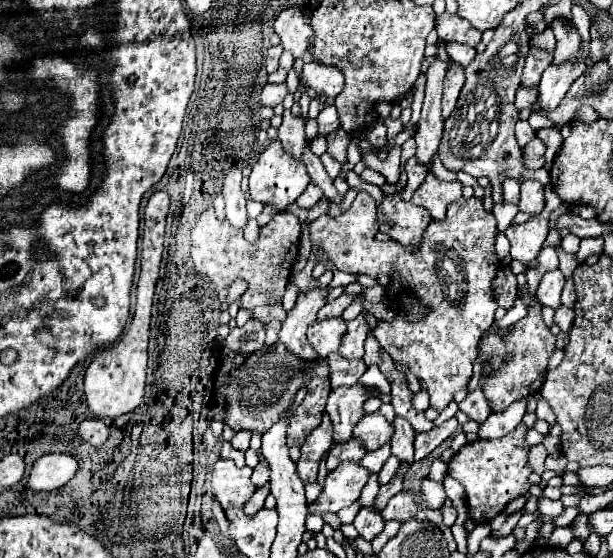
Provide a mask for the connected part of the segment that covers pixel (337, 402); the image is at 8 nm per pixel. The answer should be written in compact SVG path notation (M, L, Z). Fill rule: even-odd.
M361 382L353 386L341 386L331 392L327 402L327 414L333 422L333 444L351 438L353 426L363 418L363 404L379 396L379 388L363 386Z

